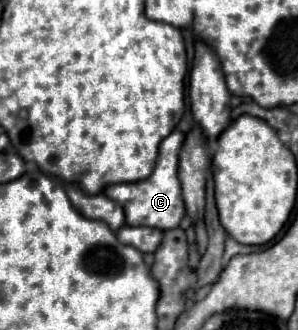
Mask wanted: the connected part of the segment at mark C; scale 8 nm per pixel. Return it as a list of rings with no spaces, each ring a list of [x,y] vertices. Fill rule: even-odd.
[[[173,130],[159,146],[159,158],[155,164],[153,174],[149,180],[135,182],[135,184],[113,184],[107,186],[105,194],[119,202],[127,214],[127,224],[129,226],[151,226],[159,230],[171,230],[177,228],[185,216],[185,206],[181,200],[181,184],[179,184],[179,152],[185,142],[185,134],[179,130]]]

